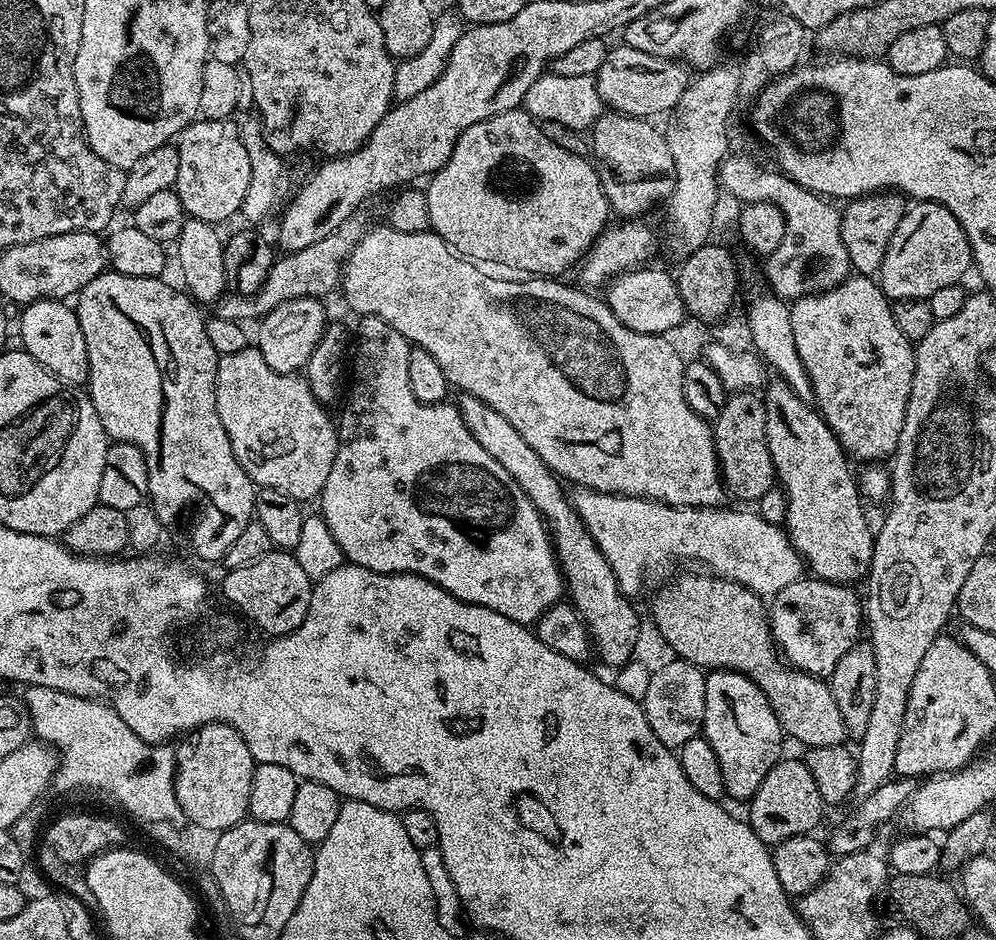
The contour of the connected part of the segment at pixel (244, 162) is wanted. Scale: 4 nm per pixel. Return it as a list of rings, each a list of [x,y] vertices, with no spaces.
[[[197,118],[191,124],[185,126],[175,141],[175,148],[178,150],[178,178],[174,191],[178,194],[178,198],[182,202],[185,213],[193,220],[205,220],[207,224],[223,225],[223,220],[228,220],[233,215],[239,213],[242,202],[246,198],[246,189],[250,186],[250,154],[246,154],[246,146],[242,146],[242,134],[240,133],[240,124],[235,119],[229,118],[226,120],[205,120]]]

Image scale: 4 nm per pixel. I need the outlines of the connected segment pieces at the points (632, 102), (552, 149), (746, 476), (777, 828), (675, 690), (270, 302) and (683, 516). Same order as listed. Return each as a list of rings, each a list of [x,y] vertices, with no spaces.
[[[620,42],[618,46],[609,47],[606,62],[596,72],[596,85],[600,99],[611,111],[623,112],[626,116],[642,116],[645,118],[663,117],[672,111],[672,107],[682,98],[682,90],[686,90],[690,79],[690,72],[681,61],[658,58],[654,54],[646,54],[642,50],[634,50],[629,44]]]
[[[523,107],[494,114],[494,118],[474,122],[474,126],[467,128],[456,140],[448,161],[427,181],[426,191],[430,202],[431,231],[437,232],[453,252],[473,262],[483,262],[485,265],[501,264],[504,268],[517,268],[520,271],[517,273],[531,274],[536,278],[560,278],[567,268],[575,269],[588,255],[589,249],[599,239],[600,233],[610,224],[608,199],[604,193],[604,183],[600,180],[597,165],[591,159],[570,154],[570,150],[562,150],[562,146],[554,146],[554,142],[546,138],[543,127],[531,114],[524,111]]]
[[[755,391],[731,393],[725,399],[722,410],[716,415],[712,424],[712,437],[716,447],[716,457],[720,460],[720,471],[727,495],[751,502],[762,499],[763,495],[777,483],[776,467],[766,446],[766,406],[763,399]]]
[[[781,758],[762,778],[762,786],[747,801],[746,819],[754,834],[764,844],[775,846],[786,842],[786,838],[798,838],[815,833],[816,827],[820,824],[820,819],[824,816],[826,805],[823,798],[818,794],[818,786],[814,783],[814,777],[810,775],[810,770],[804,765],[803,759],[788,760]]]
[[[672,658],[669,664],[653,671],[642,707],[650,722],[650,730],[658,734],[658,742],[666,747],[678,750],[683,744],[690,742],[690,738],[701,735],[706,710],[705,675],[705,669],[679,658]]]
[[[359,215],[351,216],[349,220],[342,222],[342,226],[338,226],[338,230],[334,230],[334,234],[326,234],[322,242],[314,242],[314,246],[306,246],[306,250],[281,255],[281,260],[279,257],[273,263],[271,270],[266,274],[266,282],[262,282],[257,292],[252,293],[251,296],[235,294],[221,296],[214,308],[215,315],[227,320],[256,322],[266,314],[270,314],[270,310],[282,306],[282,302],[303,296],[324,298],[327,297],[327,292],[332,292],[335,288],[337,291],[342,280],[344,261],[354,250],[356,243],[364,237],[366,231],[366,225],[360,219]]]
[[[577,487],[570,499],[598,550],[602,550],[606,562],[610,562],[610,570],[614,570],[621,592],[629,598],[636,598],[643,590],[648,572],[668,568],[675,560],[701,560],[711,575],[738,582],[761,598],[773,598],[784,587],[798,580],[806,568],[790,542],[787,531],[781,525],[764,522],[756,510],[735,512],[729,506],[675,508],[657,500],[643,500],[640,496],[615,496],[582,487]]]

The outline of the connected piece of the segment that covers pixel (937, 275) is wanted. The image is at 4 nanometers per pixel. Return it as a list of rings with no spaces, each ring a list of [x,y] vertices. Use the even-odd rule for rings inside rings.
[[[921,200],[913,203],[905,211],[902,222],[898,222],[898,230],[890,238],[886,246],[886,254],[882,258],[882,266],[878,273],[878,283],[889,301],[927,300],[934,290],[942,290],[942,286],[961,283],[968,268],[973,267],[970,242],[954,214],[946,210],[946,206],[934,203],[933,200]]]

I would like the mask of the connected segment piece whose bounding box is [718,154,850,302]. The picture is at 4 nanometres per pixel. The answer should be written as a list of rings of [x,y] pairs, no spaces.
[[[729,154],[720,163],[718,173],[721,189],[740,200],[741,205],[770,202],[776,204],[786,218],[782,246],[763,261],[767,287],[785,302],[791,302],[800,296],[814,296],[838,286],[850,275],[846,246],[842,246],[841,209],[825,197],[796,184],[783,172],[769,168],[763,168],[744,156]]]

